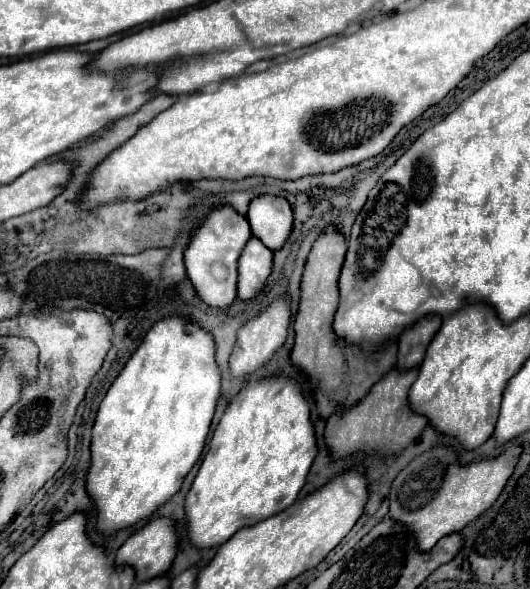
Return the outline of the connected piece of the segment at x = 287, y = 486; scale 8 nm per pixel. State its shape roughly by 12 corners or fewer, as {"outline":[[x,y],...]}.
{"outline":[[247,382],[187,494],[191,542],[289,508],[317,452],[301,384]]}

